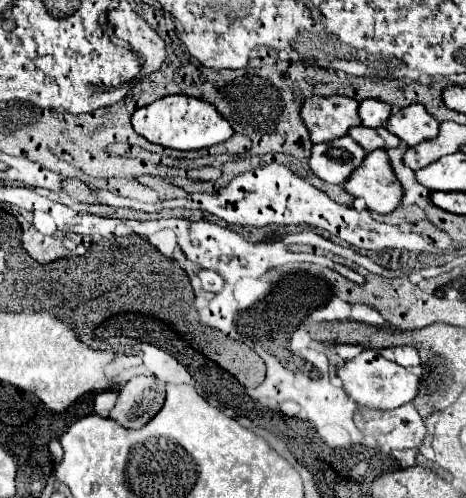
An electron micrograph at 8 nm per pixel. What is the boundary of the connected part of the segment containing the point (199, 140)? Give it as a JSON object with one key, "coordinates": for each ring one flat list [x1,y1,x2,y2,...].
{"coordinates":[[168,95,146,107,140,107,132,115,132,127,138,135,148,139,150,143,158,143,178,151,212,147,216,143,230,139,234,133,230,123,216,111,216,107,212,107,208,101,196,97,184,97,184,95]]}

